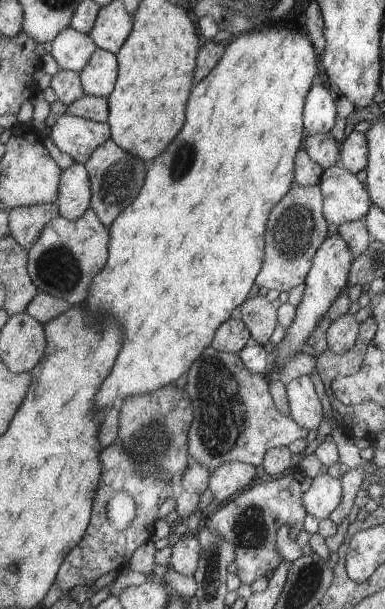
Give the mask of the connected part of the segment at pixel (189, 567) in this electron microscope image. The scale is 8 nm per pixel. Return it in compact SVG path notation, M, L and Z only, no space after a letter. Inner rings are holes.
M194 533L182 537L180 542L173 543L169 565L175 572L194 576L198 571L198 562L202 556L202 546Z

